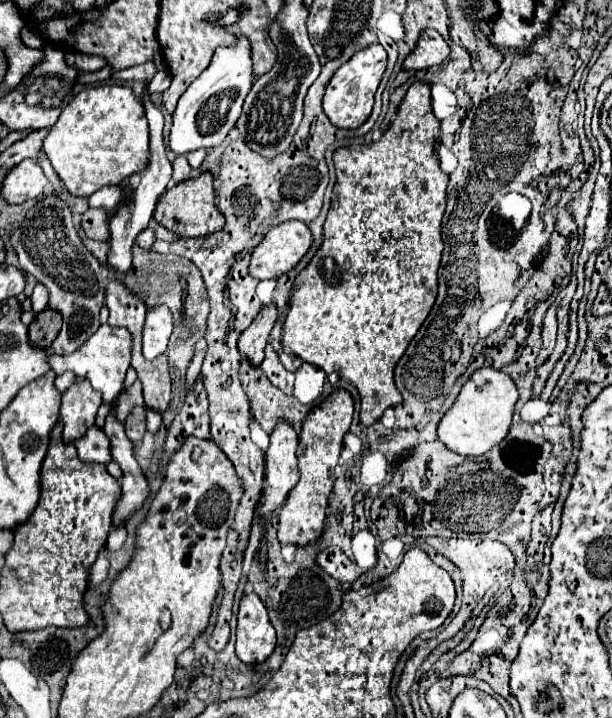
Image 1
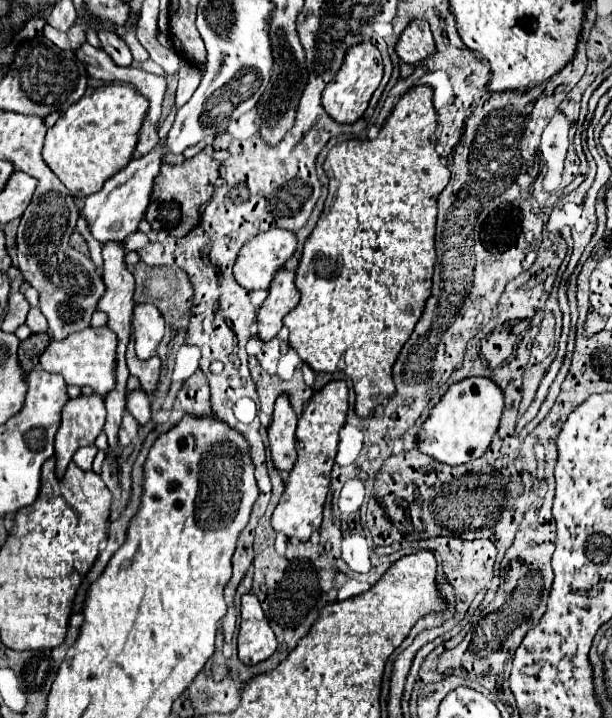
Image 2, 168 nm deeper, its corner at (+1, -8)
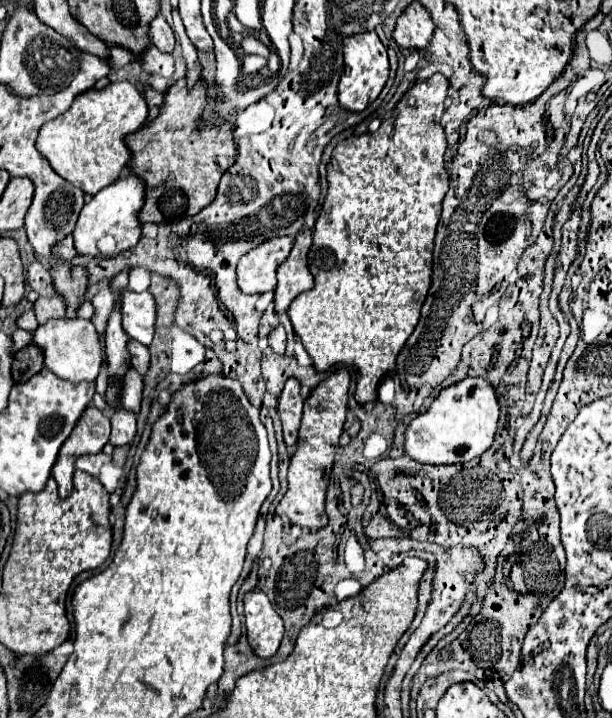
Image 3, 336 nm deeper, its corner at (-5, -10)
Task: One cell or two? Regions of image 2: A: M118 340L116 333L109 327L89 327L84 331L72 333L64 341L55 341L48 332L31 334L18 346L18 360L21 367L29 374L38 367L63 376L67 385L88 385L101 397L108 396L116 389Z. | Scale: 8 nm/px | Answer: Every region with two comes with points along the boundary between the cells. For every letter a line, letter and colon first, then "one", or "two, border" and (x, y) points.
A: two, border (52, 338), (38, 357), (39, 366)

